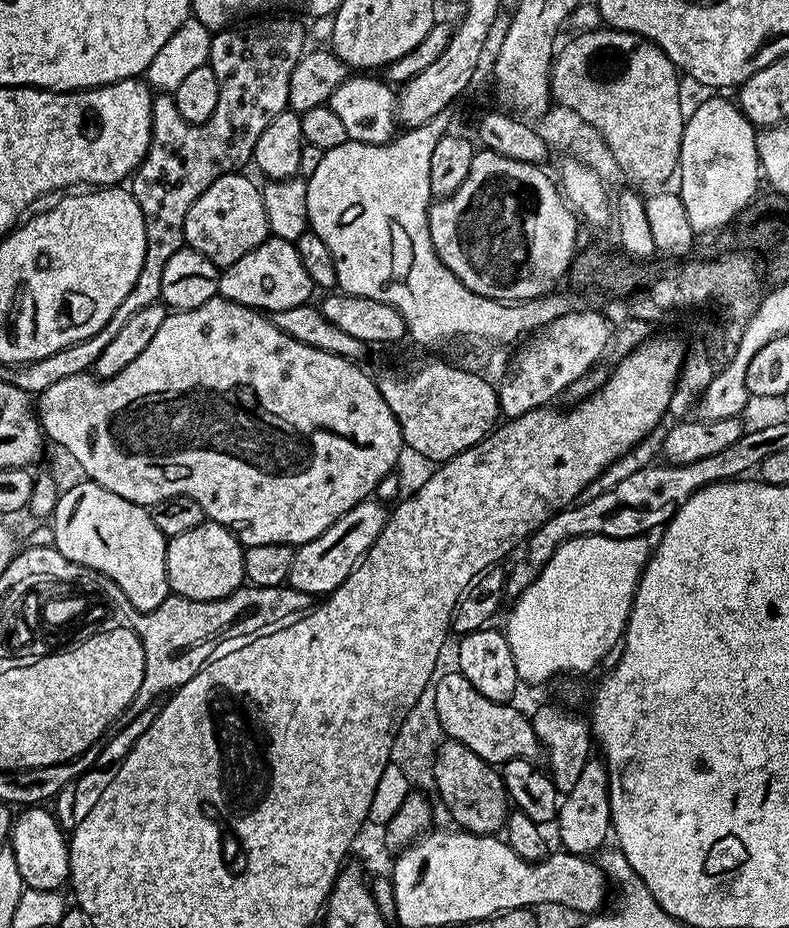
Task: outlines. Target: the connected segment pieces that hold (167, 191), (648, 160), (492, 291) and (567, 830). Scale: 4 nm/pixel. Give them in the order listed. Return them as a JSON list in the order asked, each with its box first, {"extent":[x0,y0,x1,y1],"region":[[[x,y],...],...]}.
[{"extent":[98,16,306,346],"region":[[[268,16],[248,18],[245,24],[233,23],[227,28],[219,29],[212,37],[208,59],[218,78],[218,106],[214,106],[214,114],[201,124],[191,124],[178,114],[175,99],[168,94],[156,94],[152,97],[152,141],[144,160],[130,177],[130,191],[142,210],[142,218],[146,226],[146,254],[142,262],[142,270],[138,270],[138,282],[122,298],[122,306],[110,314],[110,322],[98,330],[105,346],[126,326],[126,321],[133,314],[138,314],[146,306],[160,300],[162,290],[162,270],[166,270],[166,262],[170,262],[173,254],[185,247],[184,227],[186,214],[190,214],[190,206],[198,202],[198,198],[218,178],[239,173],[244,163],[251,161],[255,154],[258,138],[266,130],[270,122],[278,118],[288,108],[290,94],[290,74],[294,74],[294,66],[306,51],[304,45],[304,24],[300,20],[291,20],[288,16]]]},{"extent":[551,26,686,186],"region":[[[597,26],[591,30],[581,31],[563,48],[564,45],[555,53],[552,61],[551,99],[557,105],[569,107],[574,110],[579,117],[584,118],[586,122],[594,126],[595,130],[598,130],[599,134],[604,136],[606,146],[613,152],[618,166],[624,172],[625,181],[630,182],[630,180],[633,180],[634,183],[632,184],[636,186],[639,186],[638,184],[656,184],[652,186],[667,185],[664,183],[671,176],[673,179],[674,173],[677,171],[680,163],[680,147],[682,146],[682,134],[684,133],[684,121],[686,119],[686,108],[680,105],[680,80],[682,81],[682,76],[676,65],[670,62],[670,58],[654,42],[650,42],[633,32],[620,32],[616,28],[609,28],[607,26]]]},{"extent":[428,154,578,302],"region":[[[495,154],[489,155],[487,158],[489,159],[488,181],[485,182],[484,188],[488,193],[485,196],[480,193],[479,171],[473,170],[470,174],[466,174],[466,182],[462,182],[462,186],[458,186],[458,190],[453,196],[437,199],[429,207],[428,229],[430,230],[430,242],[434,246],[440,262],[446,265],[474,294],[501,302],[537,300],[539,296],[546,296],[549,292],[553,291],[559,285],[556,283],[559,280],[563,281],[568,275],[568,268],[572,264],[572,257],[578,251],[578,245],[576,245],[576,224],[578,225],[578,217],[572,211],[568,201],[564,199],[561,189],[554,183],[553,177],[551,180],[550,177],[544,176],[543,171],[545,169],[543,167],[535,164],[527,164],[526,162],[518,162],[514,158],[506,158],[505,156],[497,156]]]},{"extent":[554,758,612,857],"region":[[[590,758],[586,766],[582,766],[582,774],[578,774],[578,782],[574,782],[574,790],[570,790],[560,801],[560,811],[554,821],[554,829],[560,835],[559,847],[575,856],[591,857],[605,847],[612,827],[612,811],[608,797],[608,765],[603,759]]]}]

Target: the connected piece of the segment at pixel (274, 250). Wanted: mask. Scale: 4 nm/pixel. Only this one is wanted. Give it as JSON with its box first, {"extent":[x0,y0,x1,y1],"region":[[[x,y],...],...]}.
{"extent":[219,235,314,314],"region":[[[269,235],[268,239],[250,254],[242,254],[238,262],[223,269],[220,274],[219,295],[230,302],[238,302],[247,308],[257,309],[265,314],[290,310],[290,306],[302,306],[313,299],[314,285],[310,274],[298,258],[298,250],[291,240]]]}

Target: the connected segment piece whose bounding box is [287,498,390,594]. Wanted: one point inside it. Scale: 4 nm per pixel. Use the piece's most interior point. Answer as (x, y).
(321, 565)

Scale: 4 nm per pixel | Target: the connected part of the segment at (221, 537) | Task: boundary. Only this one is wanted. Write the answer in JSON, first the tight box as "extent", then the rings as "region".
{"extent":[166,522,245,600],"region":[[[205,522],[168,540],[166,570],[169,589],[177,596],[191,600],[226,598],[245,583],[244,548],[232,529]]]}

